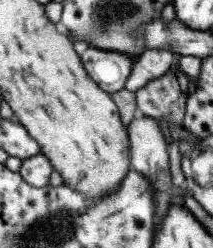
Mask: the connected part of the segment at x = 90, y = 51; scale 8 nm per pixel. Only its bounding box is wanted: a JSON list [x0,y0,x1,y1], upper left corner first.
[81,47,138,94]

